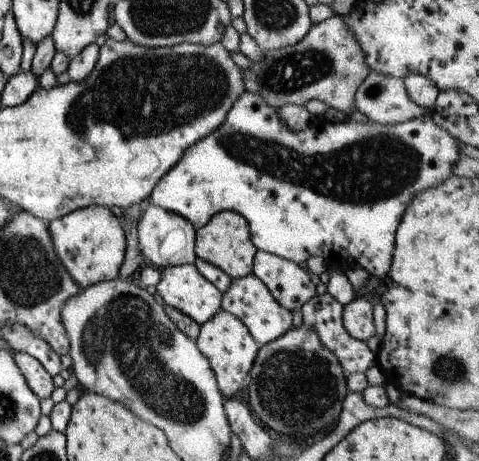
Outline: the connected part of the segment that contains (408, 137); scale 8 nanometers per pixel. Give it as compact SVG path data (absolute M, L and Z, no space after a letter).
M243 92L225 113L223 122L211 133L191 145L189 149L185 149L179 160L157 181L157 184L150 190L149 205L158 206L182 216L194 226L195 230L207 224L208 220L219 211L233 211L247 221L250 241L256 250L280 256L300 266L304 265L307 258L311 258L311 256L319 256L319 258L323 258L325 263L333 259L343 259L343 262L347 261L349 269L352 268L351 266L358 266L366 270L371 277L380 279L387 276L389 272L394 249L394 234L407 203L420 190L435 186L451 175L452 166L460 156L456 140L433 122L428 110L416 119L394 125L382 125L369 120L362 123L347 117L342 121L329 121L324 117L313 117L303 130L296 132L285 128L282 121L280 122L277 118L277 110L267 106L262 97L255 93Z

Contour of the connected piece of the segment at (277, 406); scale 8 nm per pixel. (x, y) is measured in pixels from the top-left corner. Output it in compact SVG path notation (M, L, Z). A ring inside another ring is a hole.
M301 323L300 326L291 327L286 330L282 335L269 341L266 345L260 345L258 351L255 355L255 360L253 360L251 368L249 369L247 376L247 402L249 409L252 414L254 414L261 422L263 422L263 427L265 429L271 428L285 440L295 441L295 442L305 442L309 443L311 440L319 437L321 434L326 434L335 426L338 414L342 409L342 402L348 392L346 387L346 376L335 355L319 340L317 333L311 327L305 326Z

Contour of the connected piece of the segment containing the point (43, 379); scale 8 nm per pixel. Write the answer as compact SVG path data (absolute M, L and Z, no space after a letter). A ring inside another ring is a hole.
M15 353L13 360L23 375L29 390L39 400L49 397L54 389L52 376L41 366L41 363L27 353Z

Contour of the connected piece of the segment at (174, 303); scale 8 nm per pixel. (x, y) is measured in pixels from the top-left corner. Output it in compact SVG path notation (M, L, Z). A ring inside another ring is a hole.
M194 263L171 266L160 269L160 279L155 285L157 298L163 305L169 305L186 314L192 321L201 326L206 320L209 320L214 314L217 314L221 308L221 293L213 284L207 282Z

